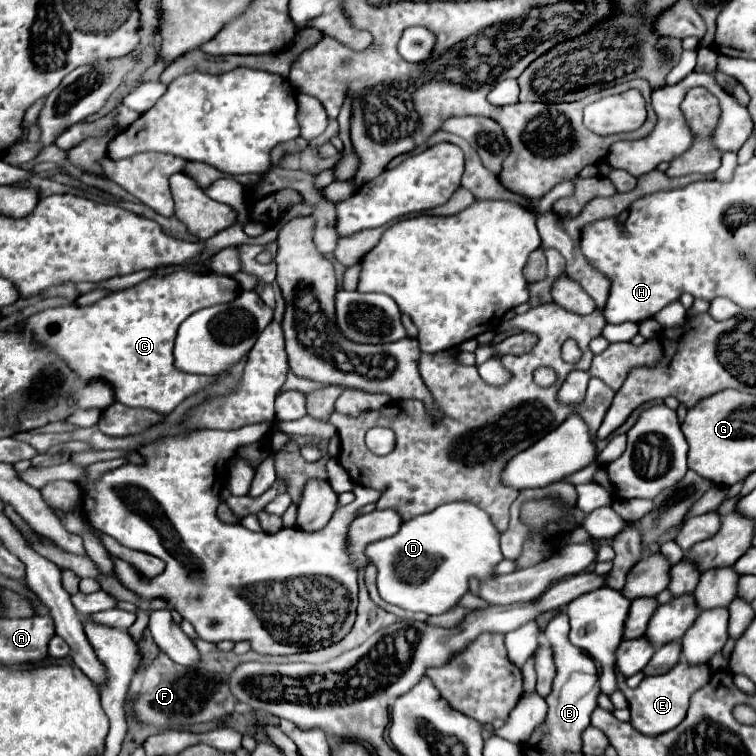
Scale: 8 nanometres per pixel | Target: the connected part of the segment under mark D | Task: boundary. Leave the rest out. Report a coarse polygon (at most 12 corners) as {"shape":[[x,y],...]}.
{"shape":[[448,502],[370,542],[382,600],[444,614],[494,578],[500,532]]}

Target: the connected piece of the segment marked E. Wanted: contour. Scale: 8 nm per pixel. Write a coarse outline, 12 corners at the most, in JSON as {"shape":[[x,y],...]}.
{"shape":[[708,664],[672,670],[618,688],[630,724],[648,736],[676,728],[688,700],[712,676]]}

